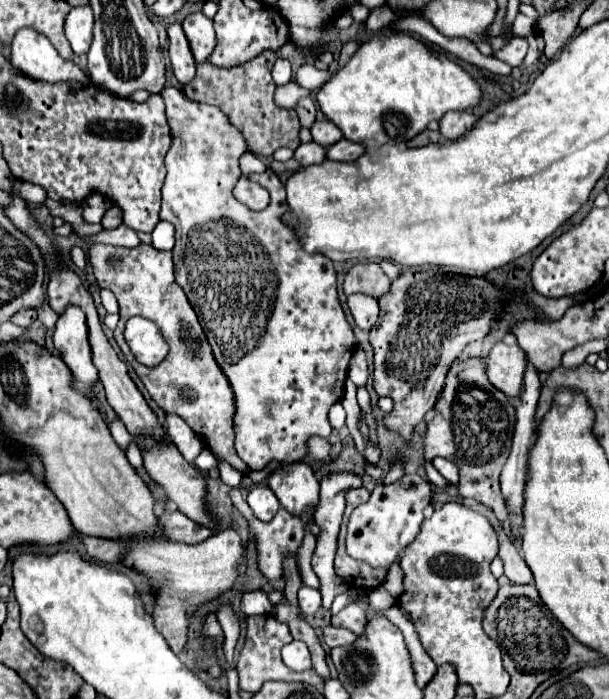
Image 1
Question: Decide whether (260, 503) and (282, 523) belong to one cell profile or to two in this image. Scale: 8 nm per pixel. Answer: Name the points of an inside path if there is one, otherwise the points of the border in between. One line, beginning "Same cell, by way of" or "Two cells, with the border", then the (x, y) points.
Two cells, with the border (245, 496), (253, 514), (263, 522), (272, 520), (281, 508)

